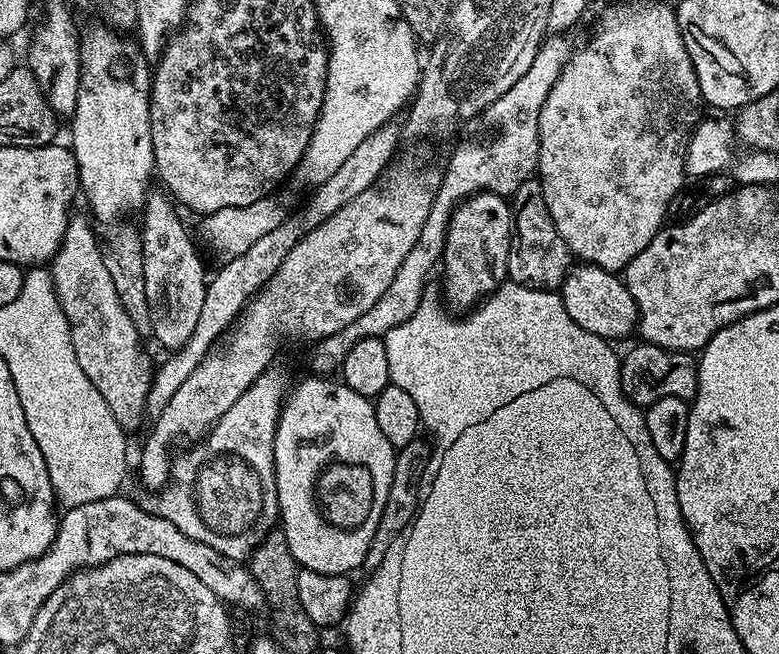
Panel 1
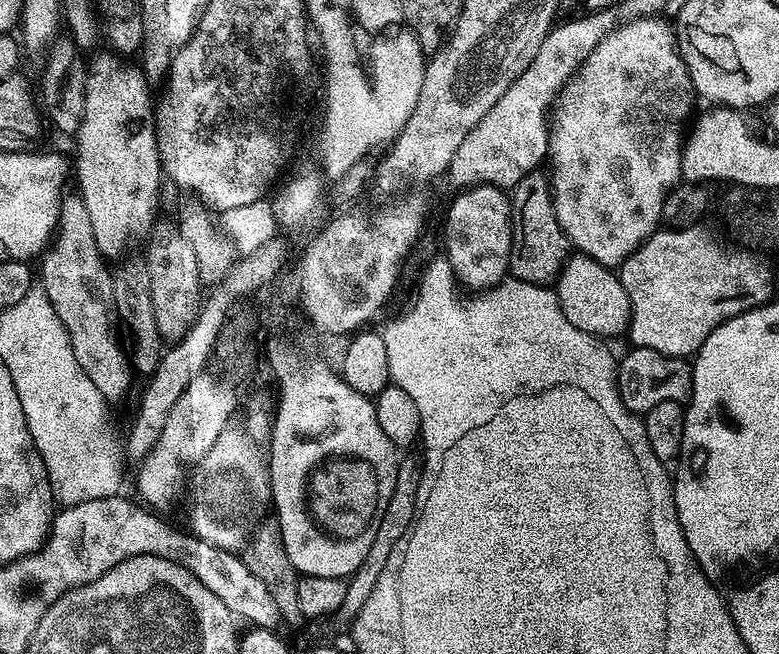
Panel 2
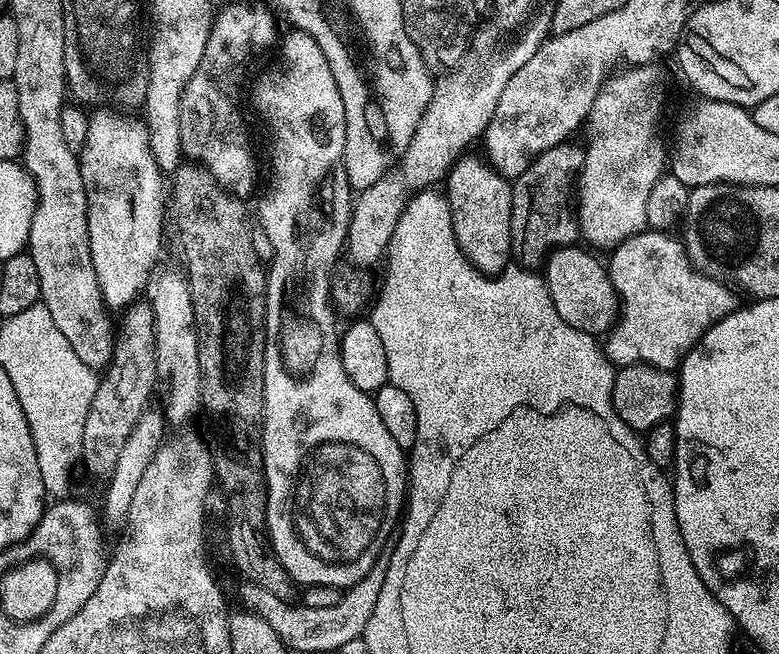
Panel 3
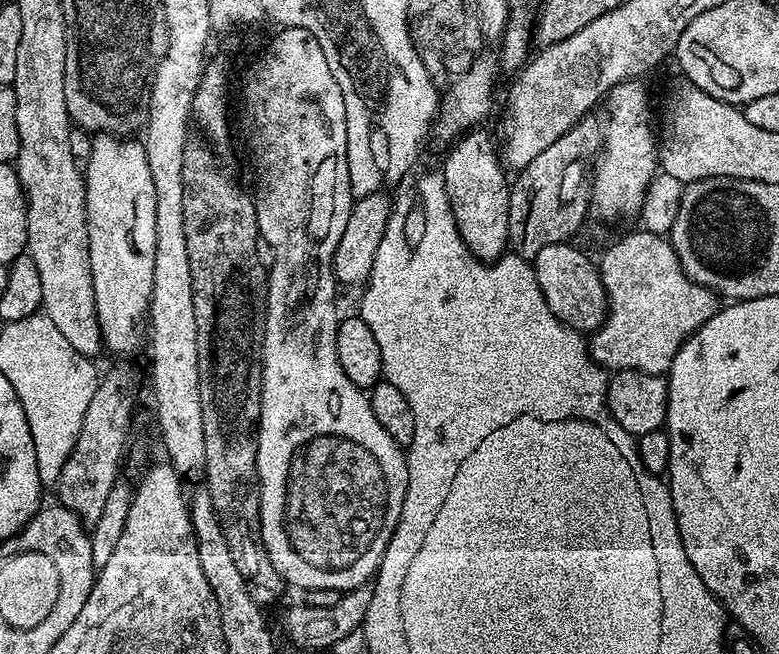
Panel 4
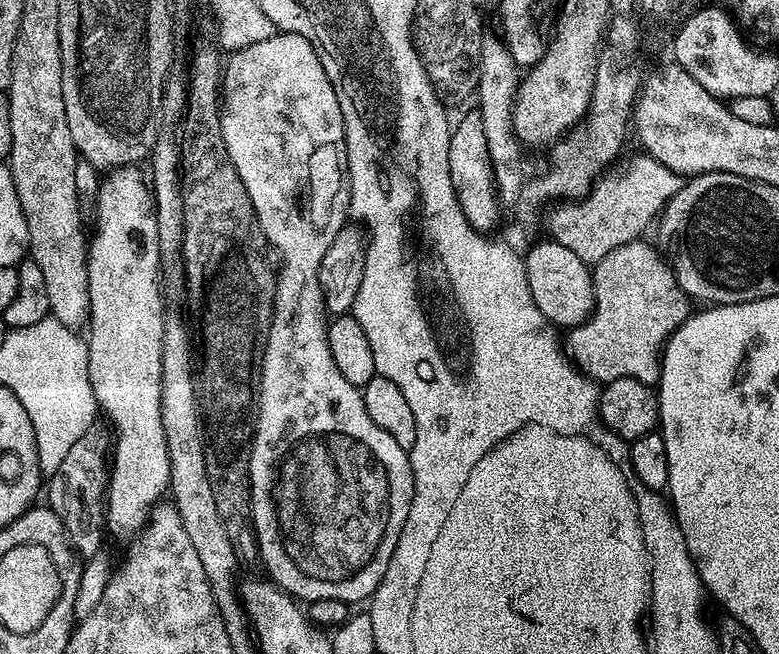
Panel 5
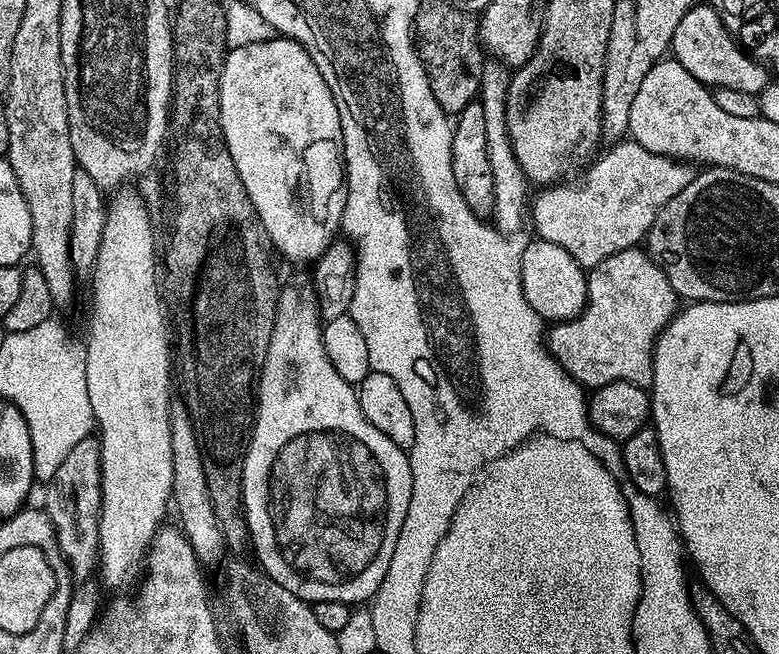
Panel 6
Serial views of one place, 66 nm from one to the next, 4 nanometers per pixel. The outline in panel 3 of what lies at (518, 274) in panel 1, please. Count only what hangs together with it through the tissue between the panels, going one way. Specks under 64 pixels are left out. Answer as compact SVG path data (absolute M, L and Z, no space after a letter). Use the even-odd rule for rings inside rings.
M565 142L546 150L521 176L511 181L512 213L510 214L510 238L512 260L521 268L536 270L558 248L575 245L578 225L570 207L570 193L574 177L584 163L584 154L572 142Z

